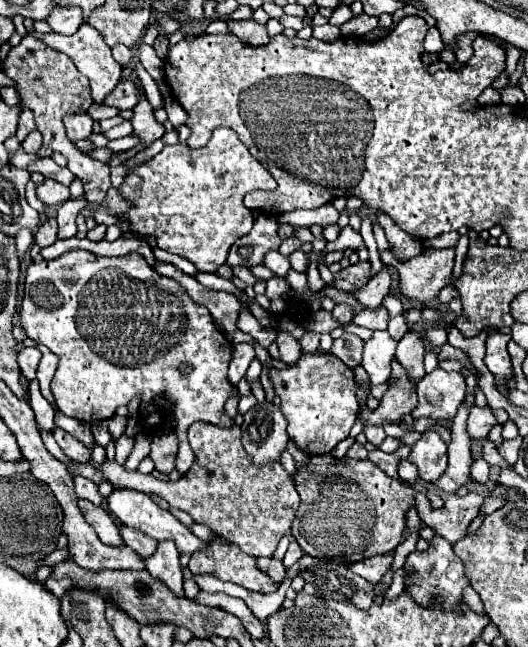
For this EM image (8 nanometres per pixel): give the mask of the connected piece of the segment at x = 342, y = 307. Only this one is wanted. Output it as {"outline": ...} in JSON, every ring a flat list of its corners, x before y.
{"outline":[[337,304,335,310,333,310,333,318,339,322,339,324,349,324,353,320,353,308,349,304]]}

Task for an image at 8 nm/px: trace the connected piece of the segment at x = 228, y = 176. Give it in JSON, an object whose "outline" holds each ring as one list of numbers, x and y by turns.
{"outline":[[215,128,207,146,191,150,185,144,165,146,149,162,133,168,121,186,121,194,133,204,127,212,133,230,145,236,155,236,159,248,177,254,195,264,197,272,217,272,227,260,227,252,233,242,253,228,253,214,243,206,243,196,251,190,273,190,277,188,273,176,249,154,239,142,237,134,229,128]]}

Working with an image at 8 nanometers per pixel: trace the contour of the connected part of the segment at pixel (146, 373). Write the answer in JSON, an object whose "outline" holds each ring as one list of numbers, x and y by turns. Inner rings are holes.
{"outline":[[69,250,55,260,33,262,25,276,25,296,21,302,19,324,27,338,47,346,57,358,57,370,51,382,55,402,59,410,81,422,107,420,115,410,135,394,143,394,143,414,147,426,155,428,161,422,153,400,161,394,169,394,169,412,175,414,177,426,175,434,179,438,177,470,185,474,195,454,187,442,187,430,193,422,207,422,221,428,235,424,233,418,225,414,225,400,237,394,233,384,227,380,227,366,231,360,231,342,217,330,213,316,195,304,185,288,173,278,157,274,141,254,125,254,119,258,101,258,87,250],[191,364,191,374,181,374,179,366]]}

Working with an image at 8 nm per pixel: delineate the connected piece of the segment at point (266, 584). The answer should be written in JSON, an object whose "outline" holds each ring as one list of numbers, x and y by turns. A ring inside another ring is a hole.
{"outline":[[221,536,209,542,209,552,195,552,188,568,193,574,213,575,261,594,275,592,281,586,281,582,269,580,269,576,257,568,255,558,241,552,235,544,225,542]]}

